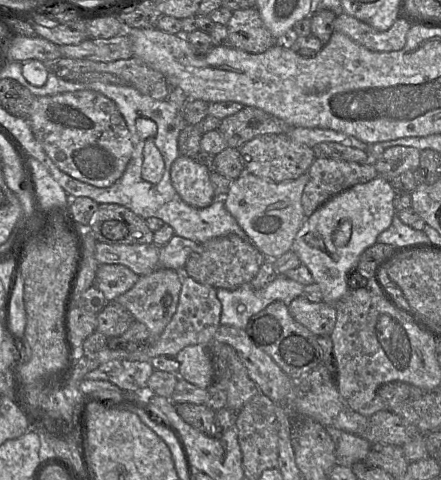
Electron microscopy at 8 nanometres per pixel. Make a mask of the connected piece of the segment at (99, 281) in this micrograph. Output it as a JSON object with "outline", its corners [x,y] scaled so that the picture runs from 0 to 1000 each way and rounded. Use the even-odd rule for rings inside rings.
{"outline":[[[227,550],[211,594],[249,629],[295,604],[315,579],[317,575],[281,552]]]}

